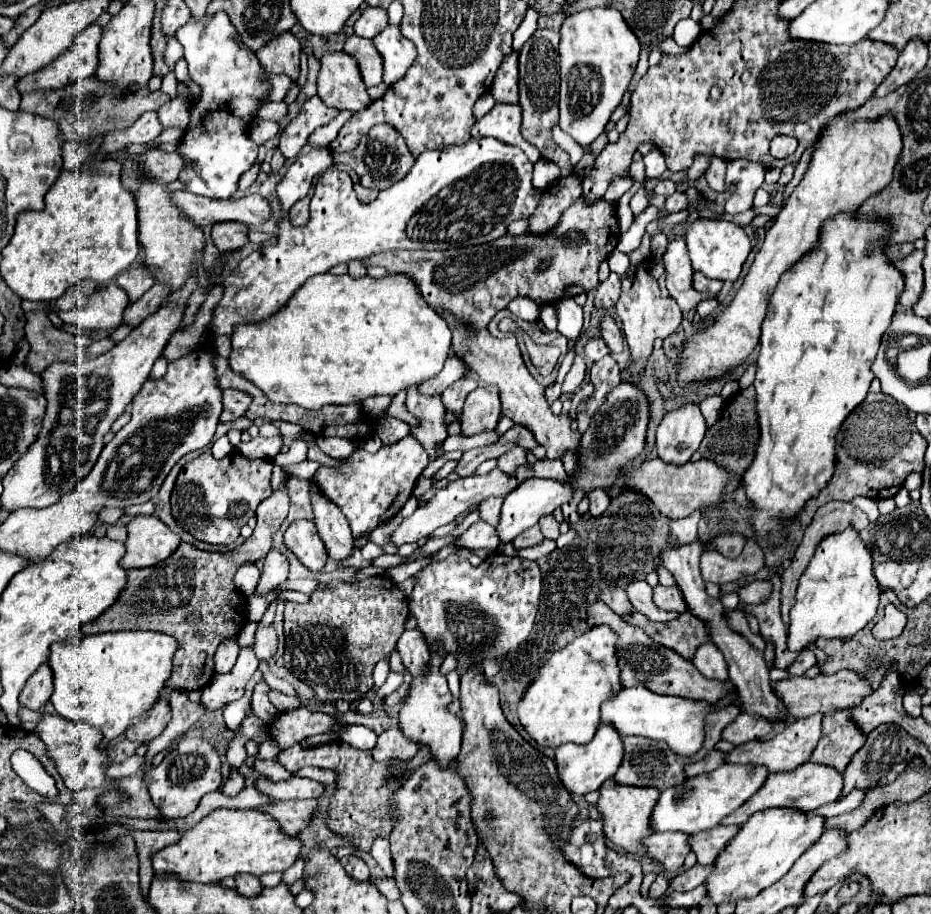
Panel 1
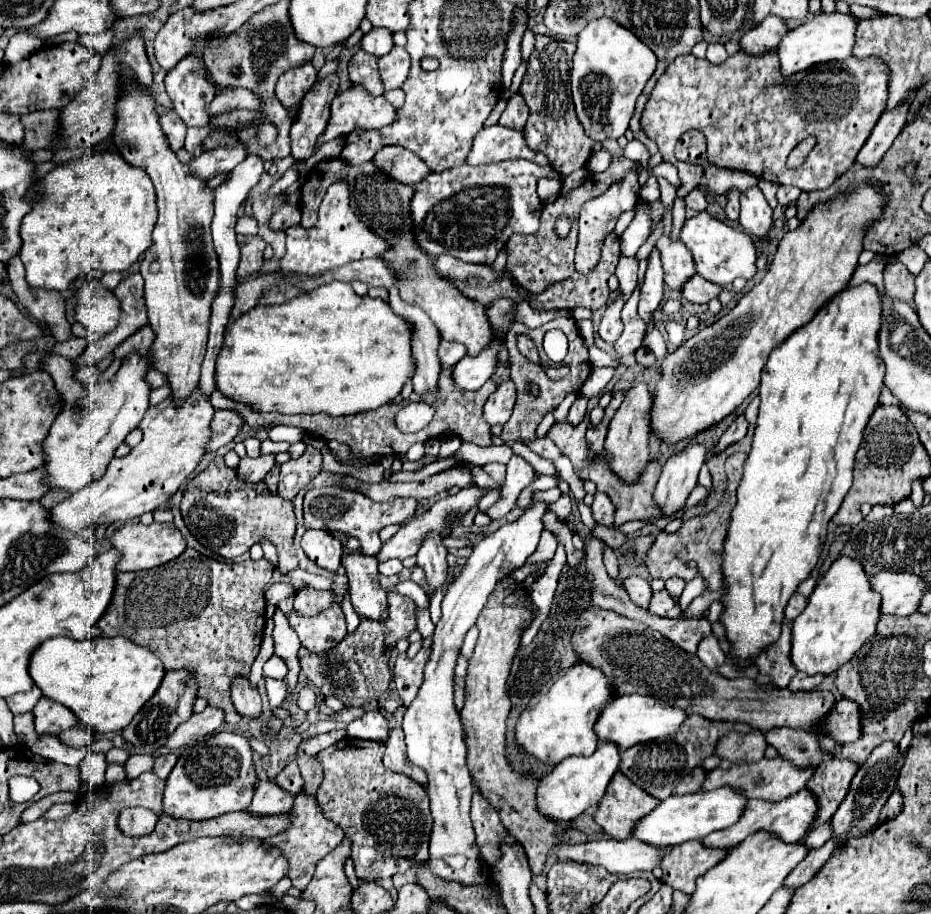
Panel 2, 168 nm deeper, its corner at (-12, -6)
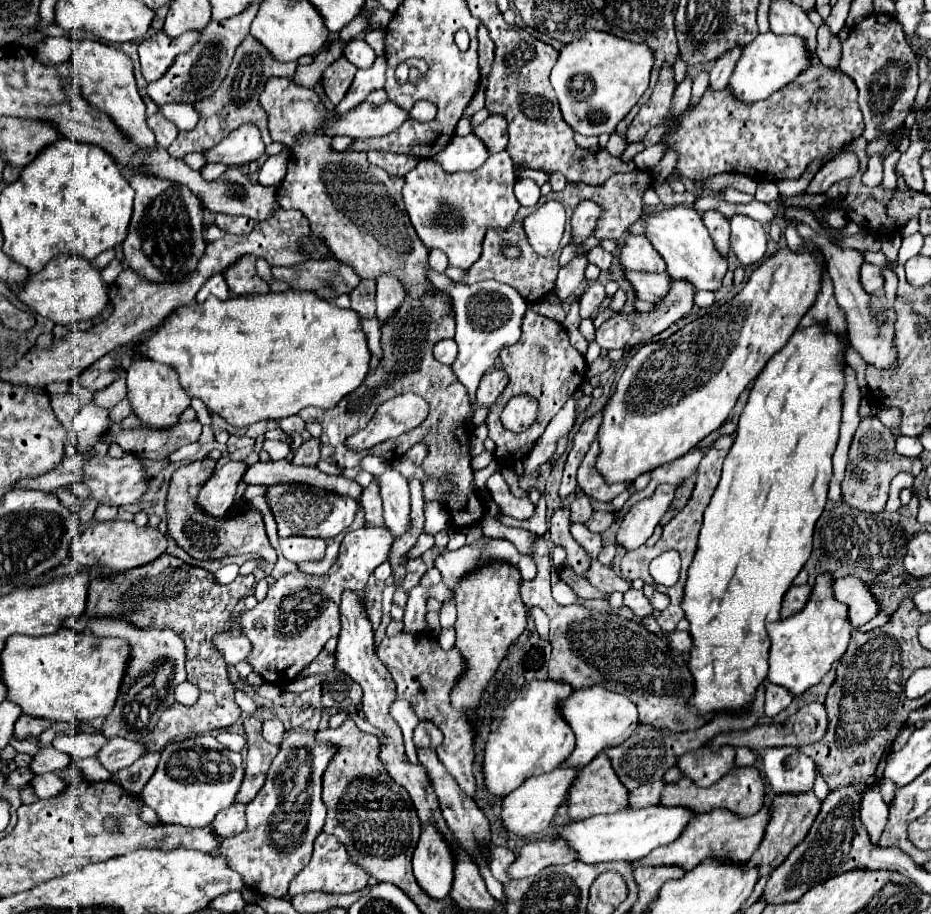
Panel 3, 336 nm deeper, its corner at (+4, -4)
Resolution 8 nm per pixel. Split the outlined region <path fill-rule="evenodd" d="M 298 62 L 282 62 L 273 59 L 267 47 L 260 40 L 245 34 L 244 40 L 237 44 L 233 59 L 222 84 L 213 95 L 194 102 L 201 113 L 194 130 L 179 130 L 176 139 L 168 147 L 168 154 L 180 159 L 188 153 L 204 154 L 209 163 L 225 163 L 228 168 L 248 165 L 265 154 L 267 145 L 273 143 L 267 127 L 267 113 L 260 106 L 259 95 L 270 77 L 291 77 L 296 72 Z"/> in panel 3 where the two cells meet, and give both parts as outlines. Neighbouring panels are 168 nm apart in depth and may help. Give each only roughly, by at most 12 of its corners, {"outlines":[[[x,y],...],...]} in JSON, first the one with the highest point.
{"outlines":[[[250,33],[222,84],[193,103],[194,130],[179,130],[168,154],[203,154],[243,124],[273,143],[259,95],[297,61],[273,59]],[[243,124],[203,154],[229,168],[265,154],[260,130]]]}

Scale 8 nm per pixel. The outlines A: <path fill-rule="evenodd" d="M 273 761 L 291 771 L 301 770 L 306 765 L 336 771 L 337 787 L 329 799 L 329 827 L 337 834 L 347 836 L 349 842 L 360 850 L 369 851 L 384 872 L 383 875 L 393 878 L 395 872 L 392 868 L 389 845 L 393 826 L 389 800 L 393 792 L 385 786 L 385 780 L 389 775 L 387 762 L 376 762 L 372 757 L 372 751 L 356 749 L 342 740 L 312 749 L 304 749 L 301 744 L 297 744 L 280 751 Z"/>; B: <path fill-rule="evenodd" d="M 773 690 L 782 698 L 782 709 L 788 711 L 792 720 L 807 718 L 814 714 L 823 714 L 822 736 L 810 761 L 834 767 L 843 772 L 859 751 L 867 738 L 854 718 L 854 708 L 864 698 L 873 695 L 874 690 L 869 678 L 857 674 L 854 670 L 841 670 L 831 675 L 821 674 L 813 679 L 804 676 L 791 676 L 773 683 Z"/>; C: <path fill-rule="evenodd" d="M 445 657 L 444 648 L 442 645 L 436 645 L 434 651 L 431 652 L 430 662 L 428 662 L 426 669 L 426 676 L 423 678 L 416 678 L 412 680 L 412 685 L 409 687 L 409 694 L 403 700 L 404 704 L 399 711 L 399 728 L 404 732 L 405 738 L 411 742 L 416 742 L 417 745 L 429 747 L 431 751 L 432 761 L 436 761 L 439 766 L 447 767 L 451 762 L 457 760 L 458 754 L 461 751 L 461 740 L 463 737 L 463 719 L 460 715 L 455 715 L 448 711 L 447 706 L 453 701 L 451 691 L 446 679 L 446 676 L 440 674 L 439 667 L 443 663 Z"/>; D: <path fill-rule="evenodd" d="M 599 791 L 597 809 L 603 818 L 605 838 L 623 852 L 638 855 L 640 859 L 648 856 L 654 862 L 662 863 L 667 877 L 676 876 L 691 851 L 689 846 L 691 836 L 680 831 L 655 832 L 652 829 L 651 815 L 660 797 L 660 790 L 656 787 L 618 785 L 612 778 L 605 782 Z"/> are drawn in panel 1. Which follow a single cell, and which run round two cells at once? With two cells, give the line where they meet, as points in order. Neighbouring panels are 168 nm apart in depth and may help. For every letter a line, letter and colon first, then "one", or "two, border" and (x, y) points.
A: two, border (388, 838), (377, 835), (371, 843), (369, 852)
B: two, border (854, 706), (851, 705), (843, 709), (834, 710), (824, 716)
C: one
D: two, border (654, 832), (642, 840), (646, 855)

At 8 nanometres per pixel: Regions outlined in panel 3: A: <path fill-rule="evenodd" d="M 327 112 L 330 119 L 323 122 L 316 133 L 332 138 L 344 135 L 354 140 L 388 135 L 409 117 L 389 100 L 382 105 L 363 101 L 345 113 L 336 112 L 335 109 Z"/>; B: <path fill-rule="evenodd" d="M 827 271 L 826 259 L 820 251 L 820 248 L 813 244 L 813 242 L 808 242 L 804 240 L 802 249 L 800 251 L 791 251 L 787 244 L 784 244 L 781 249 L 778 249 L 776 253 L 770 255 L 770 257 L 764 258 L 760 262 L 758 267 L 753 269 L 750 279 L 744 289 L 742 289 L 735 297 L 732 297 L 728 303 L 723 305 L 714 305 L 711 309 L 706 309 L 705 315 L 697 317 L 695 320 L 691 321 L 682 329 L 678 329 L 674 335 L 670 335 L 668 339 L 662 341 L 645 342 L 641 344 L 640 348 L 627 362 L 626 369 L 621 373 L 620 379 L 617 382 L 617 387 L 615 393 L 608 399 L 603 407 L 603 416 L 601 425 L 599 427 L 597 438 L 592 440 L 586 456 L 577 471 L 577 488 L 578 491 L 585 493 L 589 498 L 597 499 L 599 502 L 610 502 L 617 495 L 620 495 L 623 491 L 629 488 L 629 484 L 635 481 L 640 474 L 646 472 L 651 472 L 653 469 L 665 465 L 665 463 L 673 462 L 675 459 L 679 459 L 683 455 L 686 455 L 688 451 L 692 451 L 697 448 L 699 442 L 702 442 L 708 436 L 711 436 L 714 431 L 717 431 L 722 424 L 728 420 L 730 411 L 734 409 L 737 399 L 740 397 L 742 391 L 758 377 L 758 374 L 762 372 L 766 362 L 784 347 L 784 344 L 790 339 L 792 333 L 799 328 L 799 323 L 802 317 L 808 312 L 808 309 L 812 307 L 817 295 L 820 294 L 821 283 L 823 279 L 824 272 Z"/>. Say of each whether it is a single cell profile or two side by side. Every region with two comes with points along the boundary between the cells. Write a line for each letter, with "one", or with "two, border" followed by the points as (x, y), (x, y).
A: one
B: two, border (597, 437), (599, 452), (595, 458), (595, 468), (608, 482), (625, 481), (628, 484)

